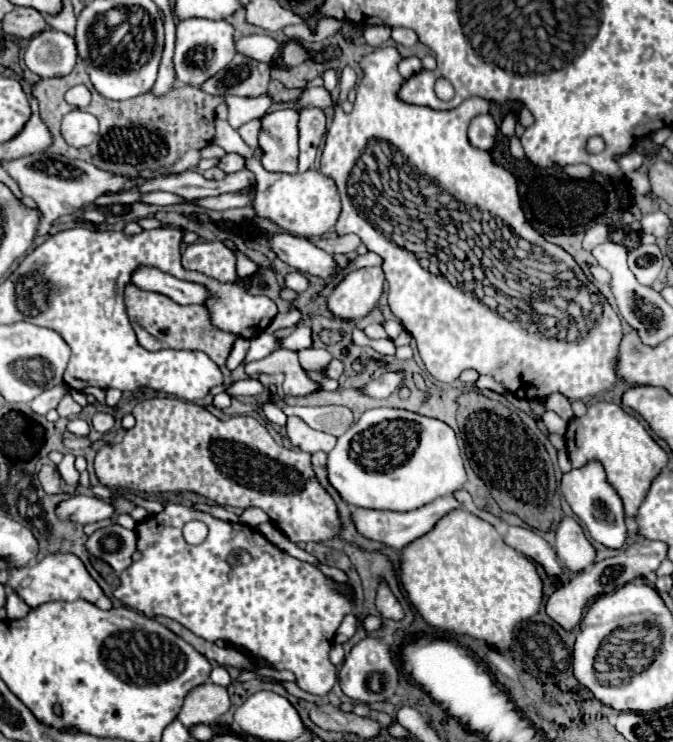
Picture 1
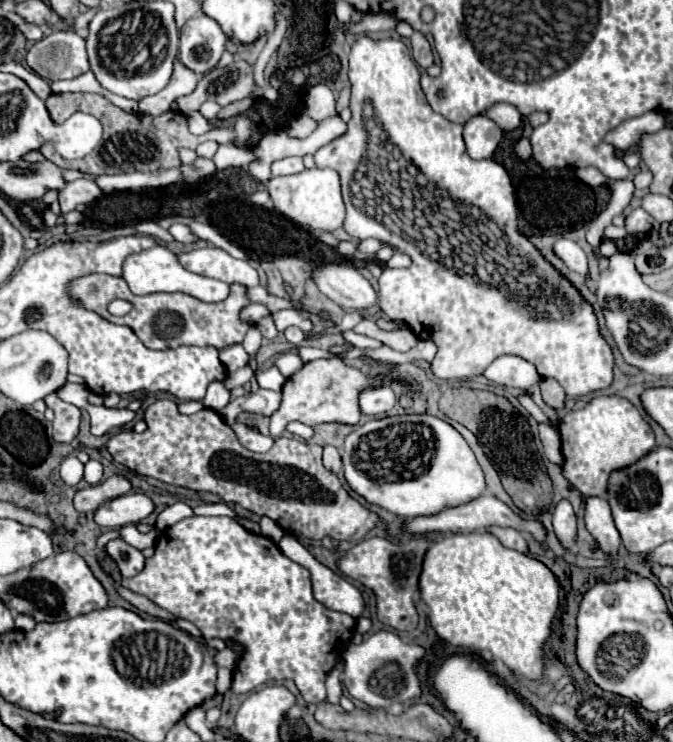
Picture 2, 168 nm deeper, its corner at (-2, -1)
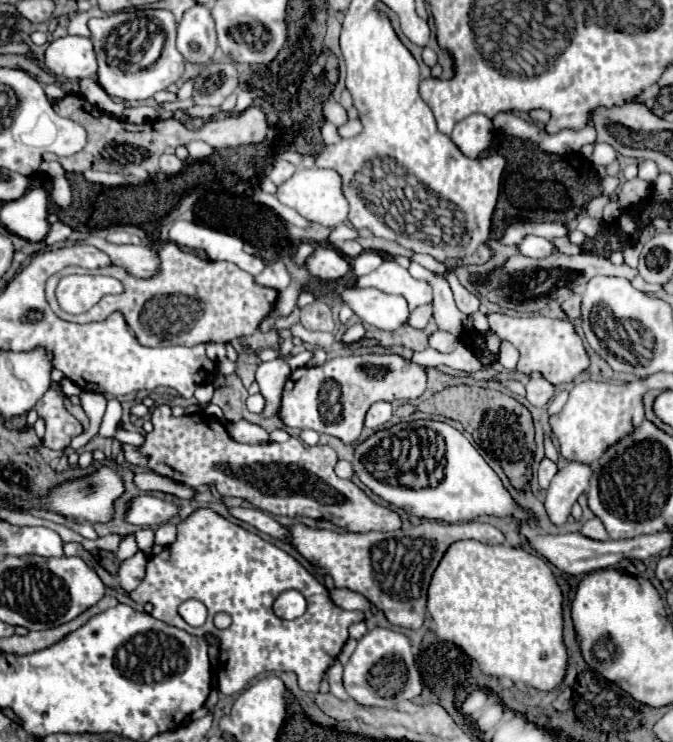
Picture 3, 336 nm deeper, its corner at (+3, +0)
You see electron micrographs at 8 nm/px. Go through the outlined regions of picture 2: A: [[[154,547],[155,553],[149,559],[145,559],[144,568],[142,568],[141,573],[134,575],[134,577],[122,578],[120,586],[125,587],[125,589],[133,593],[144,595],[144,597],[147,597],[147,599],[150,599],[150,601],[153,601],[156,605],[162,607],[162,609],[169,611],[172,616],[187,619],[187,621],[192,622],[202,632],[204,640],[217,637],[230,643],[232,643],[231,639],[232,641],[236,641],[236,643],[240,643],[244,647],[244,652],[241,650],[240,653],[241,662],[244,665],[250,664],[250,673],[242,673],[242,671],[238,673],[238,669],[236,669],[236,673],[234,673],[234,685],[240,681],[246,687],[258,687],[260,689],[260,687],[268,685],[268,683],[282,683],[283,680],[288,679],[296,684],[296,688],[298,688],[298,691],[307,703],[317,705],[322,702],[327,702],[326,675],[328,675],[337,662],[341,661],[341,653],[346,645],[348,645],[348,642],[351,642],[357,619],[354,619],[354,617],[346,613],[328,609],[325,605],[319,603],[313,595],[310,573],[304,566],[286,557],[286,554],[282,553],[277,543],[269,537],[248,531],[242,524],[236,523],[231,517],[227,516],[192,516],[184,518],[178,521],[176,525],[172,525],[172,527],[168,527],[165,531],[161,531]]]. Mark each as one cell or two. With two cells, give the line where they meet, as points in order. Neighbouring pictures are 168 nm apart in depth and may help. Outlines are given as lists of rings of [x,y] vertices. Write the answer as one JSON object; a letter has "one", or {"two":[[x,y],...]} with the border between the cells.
{"A":"one"}

